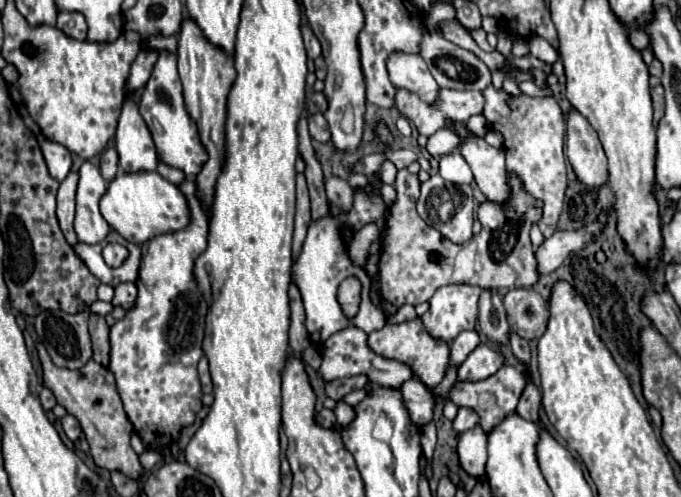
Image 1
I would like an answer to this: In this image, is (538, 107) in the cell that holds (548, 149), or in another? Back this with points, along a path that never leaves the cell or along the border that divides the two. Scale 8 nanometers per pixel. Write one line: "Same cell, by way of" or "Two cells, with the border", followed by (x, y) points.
Same cell, by way of (540, 134)

